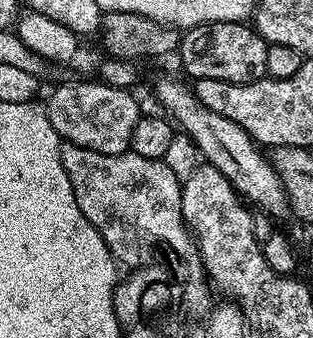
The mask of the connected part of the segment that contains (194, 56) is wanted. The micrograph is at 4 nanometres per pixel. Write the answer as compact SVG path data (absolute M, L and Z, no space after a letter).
M216 22L185 29L180 36L181 56L185 75L194 80L220 78L220 82L247 84L266 76L268 45L249 23Z

